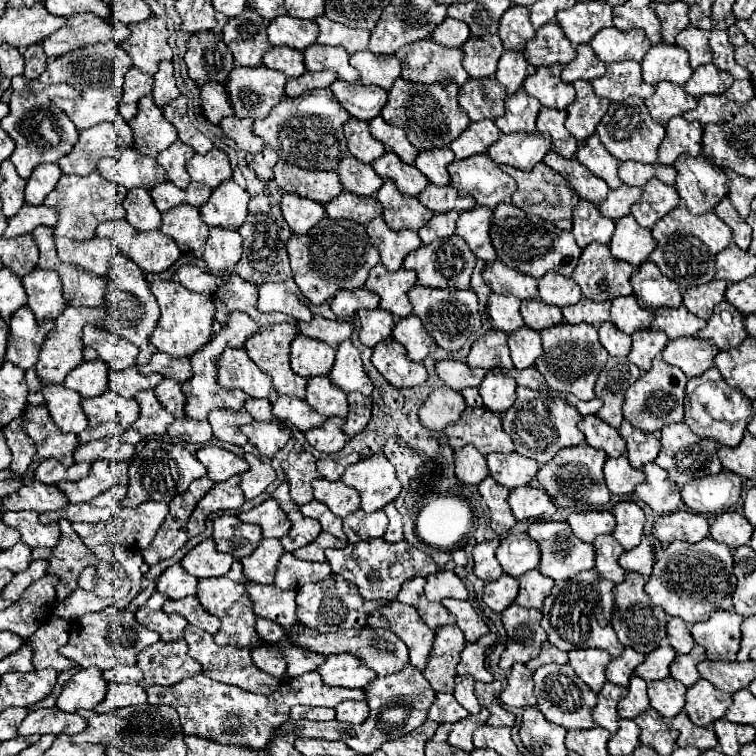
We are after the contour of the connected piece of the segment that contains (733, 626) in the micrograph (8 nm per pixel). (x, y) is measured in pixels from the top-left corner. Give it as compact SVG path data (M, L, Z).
M714 611L708 621L692 625L692 637L706 649L710 661L736 661L742 617L734 611Z

